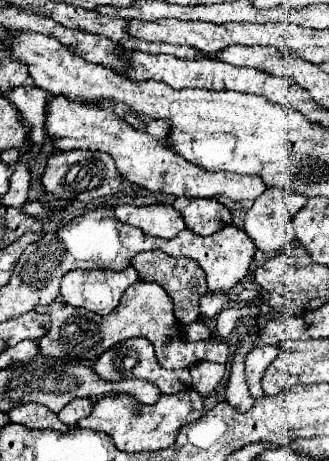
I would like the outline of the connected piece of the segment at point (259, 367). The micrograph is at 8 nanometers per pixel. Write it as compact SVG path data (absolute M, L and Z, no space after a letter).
M264 346L264 348L254 348L250 352L250 366L246 366L246 382L250 386L250 394L254 398L262 398L266 396L262 386L260 386L260 380L266 372L266 368L272 364L272 360L276 358L278 354L278 348L274 346Z

